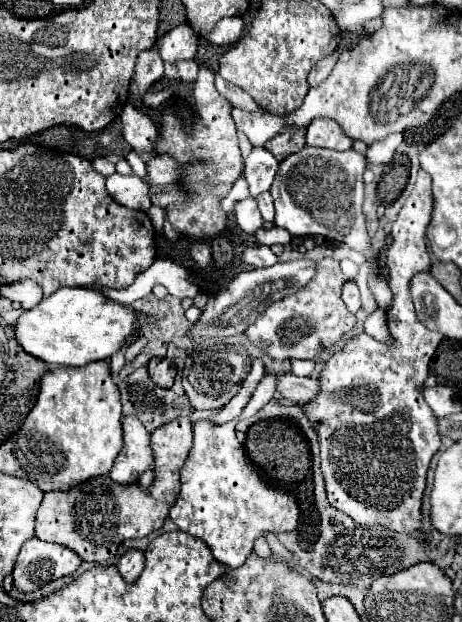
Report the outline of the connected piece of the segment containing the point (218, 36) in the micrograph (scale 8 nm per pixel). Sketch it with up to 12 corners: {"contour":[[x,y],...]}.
{"contour":[[223,18],[205,36],[211,44],[235,44],[243,20]]}

